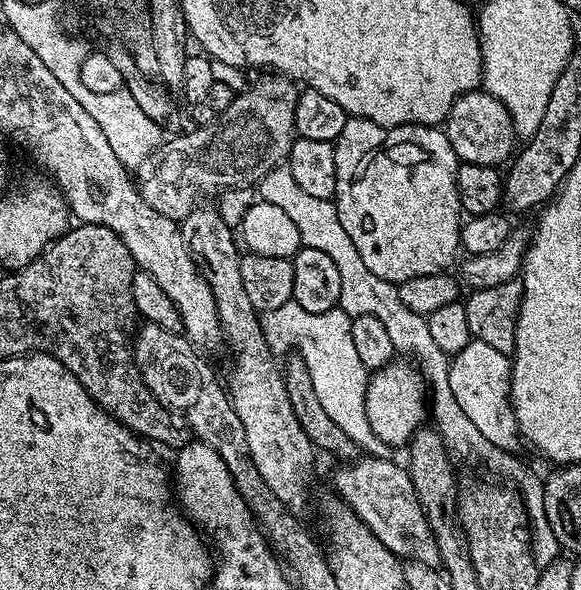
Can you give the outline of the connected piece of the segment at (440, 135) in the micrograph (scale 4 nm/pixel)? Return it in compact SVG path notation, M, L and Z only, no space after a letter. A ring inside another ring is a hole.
M348 117L345 128L341 128L341 136L334 142L335 159L337 160L337 188L333 199L337 208L337 216L341 216L341 228L349 232L349 240L357 247L365 268L373 272L373 276L388 278L396 284L405 280L413 280L413 276L429 276L439 274L448 269L447 265L455 258L455 253L460 253L460 227L461 211L459 209L459 197L457 196L457 168L460 161L453 152L453 144L449 144L446 129L439 126L422 126L421 124L405 124L393 126L387 129L376 126L361 118ZM367 138L372 138L371 151L367 154Z

